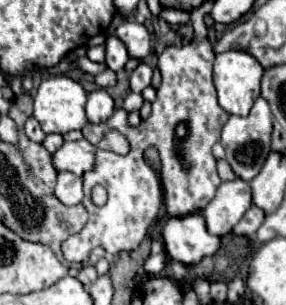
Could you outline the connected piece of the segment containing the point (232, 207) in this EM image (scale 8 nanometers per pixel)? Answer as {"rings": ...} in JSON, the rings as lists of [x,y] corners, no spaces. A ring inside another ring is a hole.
{"rings":[[[242,179],[224,181],[218,187],[216,197],[202,211],[208,233],[218,235],[218,237],[228,235],[232,231],[232,227],[248,211],[250,205],[252,205],[252,197],[250,197],[250,187],[246,181],[242,181]]]}

